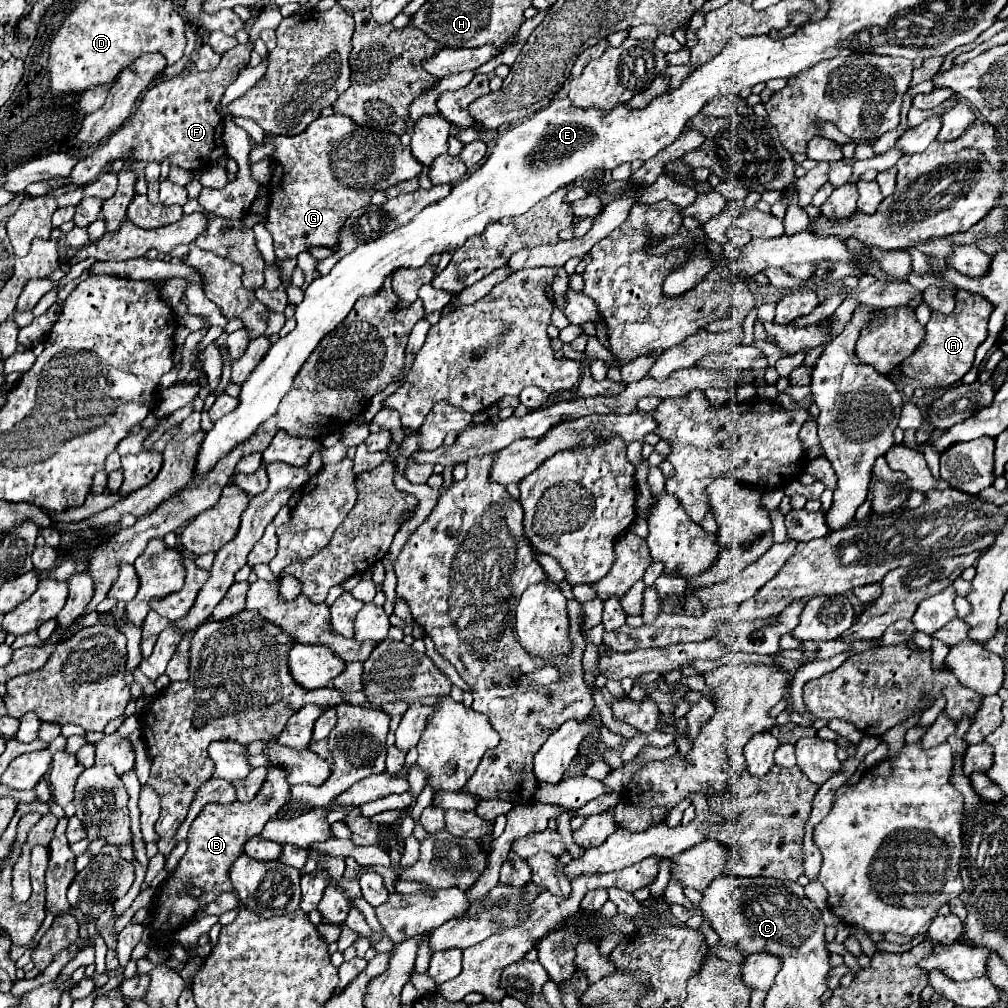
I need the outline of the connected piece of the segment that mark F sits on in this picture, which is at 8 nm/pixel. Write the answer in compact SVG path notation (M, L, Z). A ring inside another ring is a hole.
M277 8L263 10L249 30L251 42L237 44L233 50L223 54L219 68L213 72L183 72L171 80L163 80L139 98L137 110L113 132L93 154L77 162L71 172L73 184L89 184L95 176L115 160L135 160L135 162L163 162L169 158L171 166L179 166L189 172L203 172L227 156L223 144L223 120L217 112L217 104L231 82L237 80L239 72L247 66L249 54L253 50L253 40L265 28L279 28L283 16Z

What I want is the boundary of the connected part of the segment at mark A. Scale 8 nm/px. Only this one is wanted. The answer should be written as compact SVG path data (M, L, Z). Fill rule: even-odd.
M955 294L955 310L951 314L939 314L933 312L931 320L927 322L927 340L915 356L909 356L903 360L899 372L907 378L913 378L921 382L923 386L941 386L951 388L955 386L973 366L975 350L977 346L987 338L987 322L991 312L995 310L989 300L983 300L981 296L969 296L969 294Z

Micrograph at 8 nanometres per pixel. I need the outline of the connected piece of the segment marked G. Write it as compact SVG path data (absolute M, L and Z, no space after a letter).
M319 116L309 124L309 128L297 136L267 136L275 144L273 162L275 174L269 182L271 206L267 214L267 230L273 236L277 260L297 258L299 252L307 252L315 246L333 248L339 242L339 232L345 226L345 220L351 212L365 208L371 202L371 196L377 190L387 190L403 180L417 178L421 174L419 162L411 156L411 150L405 148L399 136L381 134L371 128L359 128L347 116Z

